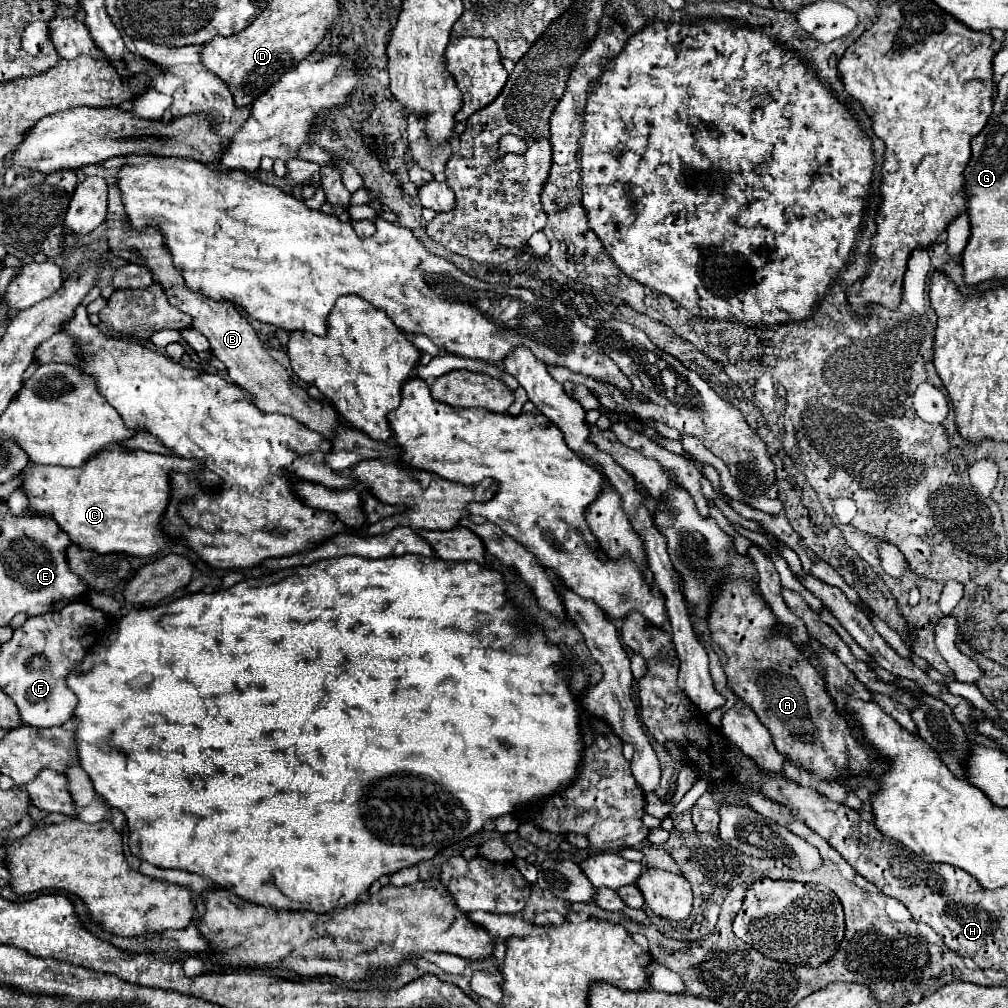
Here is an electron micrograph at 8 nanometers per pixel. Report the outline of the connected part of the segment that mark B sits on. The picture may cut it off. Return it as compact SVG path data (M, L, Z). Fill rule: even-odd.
M112 184L108 190L108 216L106 216L106 226L108 226L108 246L110 252L114 256L120 256L128 262L134 264L146 264L152 272L152 280L162 284L162 290L166 292L166 298L172 306L176 306L178 310L186 312L188 316L192 316L194 328L200 330L210 346L212 352L216 354L218 360L222 360L228 368L228 374L232 378L232 382L236 382L240 388L244 388L246 392L250 392L254 396L254 404L264 410L264 412L278 412L278 414L288 414L292 418L296 418L298 422L306 424L308 428L316 430L318 434L324 434L324 438L330 440L330 436L334 434L334 428L338 426L336 420L336 412L332 408L330 402L318 402L314 398L308 396L308 392L304 392L298 384L294 384L290 380L290 376L286 374L286 370L272 360L272 356L268 354L268 350L264 348L264 344L260 342L260 338L256 336L254 328L248 324L248 320L240 314L240 310L236 306L232 306L230 302L216 302L212 298L202 298L202 294L190 290L182 278L182 274L176 270L176 266L172 264L170 252L166 250L162 236L156 228L148 228L146 232L132 232L126 226L124 220L124 208L120 202L120 192L118 188Z

